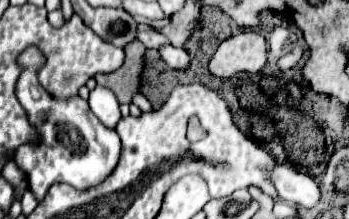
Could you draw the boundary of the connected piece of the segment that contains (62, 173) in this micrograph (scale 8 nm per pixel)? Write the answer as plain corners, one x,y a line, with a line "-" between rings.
28,47
28,51
22,51
18,63
22,73
16,81
16,97
26,109
30,123
40,129
42,143
36,147
22,145
16,151
16,165
26,173
28,187
36,201
40,203
54,183
68,183
78,191
86,191
104,183
104,179
112,175
112,169
116,169
116,163
120,161
122,143
116,131
106,129
92,115
84,99
74,97
70,101
58,101
40,87
36,81
36,67
44,67
44,57
40,55
38,47

